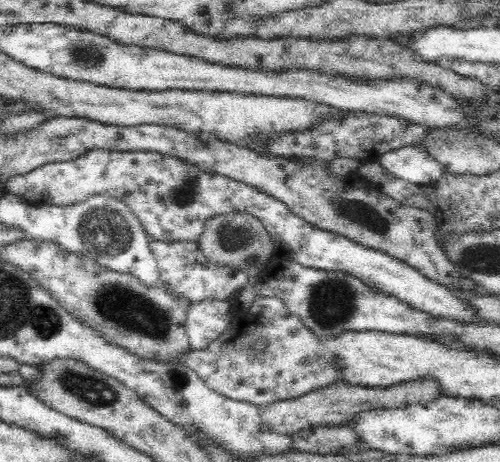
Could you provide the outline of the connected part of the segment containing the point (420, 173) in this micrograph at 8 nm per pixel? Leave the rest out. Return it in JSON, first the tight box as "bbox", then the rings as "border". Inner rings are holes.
{"bbox":[378,146,446,185],"border":[[[404,146],[396,151],[384,153],[379,156],[378,163],[383,165],[393,176],[420,185],[433,184],[446,172],[444,164],[432,157],[432,154],[424,146]]]}

